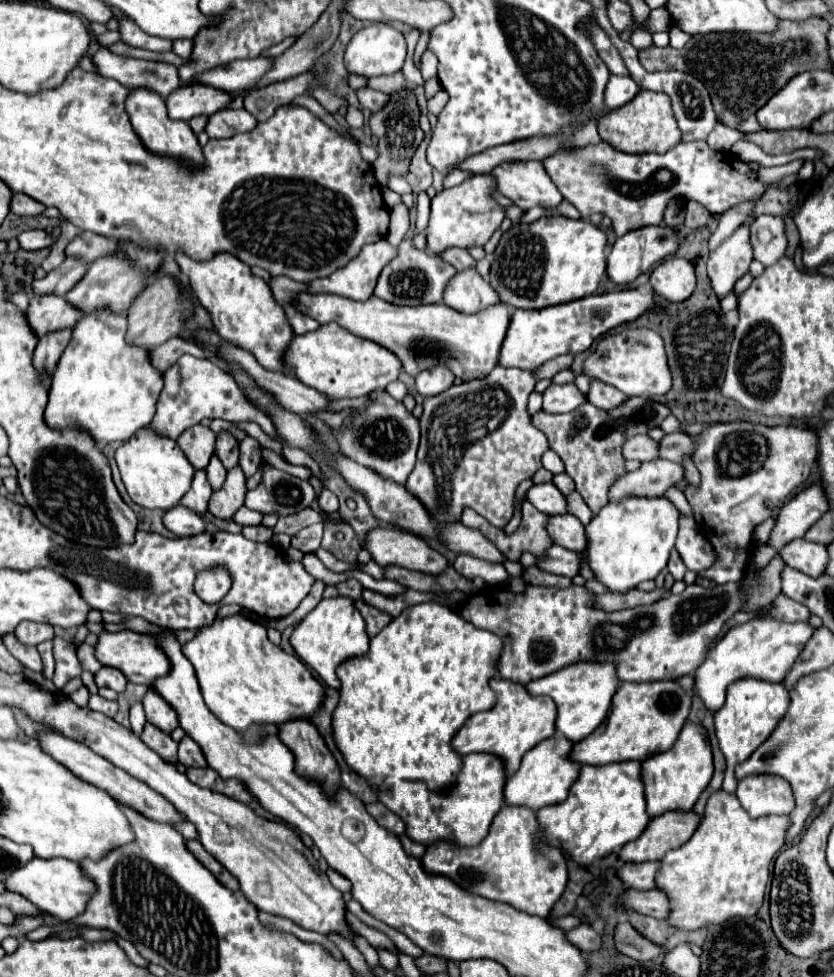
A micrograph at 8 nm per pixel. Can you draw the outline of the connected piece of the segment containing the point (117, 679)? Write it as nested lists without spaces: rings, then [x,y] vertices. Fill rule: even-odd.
[[[102,668],[102,670],[94,676],[94,682],[96,682],[98,688],[108,686],[108,688],[112,688],[112,690],[116,690],[116,692],[124,692],[124,688],[126,688],[126,684],[128,684],[126,676],[122,676],[122,672],[118,672],[116,668]]]

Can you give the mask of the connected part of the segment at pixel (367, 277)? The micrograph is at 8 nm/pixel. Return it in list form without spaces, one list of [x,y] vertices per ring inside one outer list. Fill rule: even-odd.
[[[386,240],[366,244],[354,260],[336,270],[328,278],[308,282],[308,294],[338,294],[356,302],[364,302],[374,294],[382,268],[396,256],[398,248]]]

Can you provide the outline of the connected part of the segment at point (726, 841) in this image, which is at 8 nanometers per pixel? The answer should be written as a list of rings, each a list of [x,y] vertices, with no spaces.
[[[718,790],[706,804],[704,818],[694,836],[680,848],[666,852],[656,874],[656,888],[666,892],[670,900],[668,924],[676,930],[700,930],[712,924],[724,924],[736,916],[754,916],[764,900],[764,890],[770,878],[770,862],[784,846],[784,832],[790,826],[788,816],[764,816],[754,820],[738,804],[734,794]]]

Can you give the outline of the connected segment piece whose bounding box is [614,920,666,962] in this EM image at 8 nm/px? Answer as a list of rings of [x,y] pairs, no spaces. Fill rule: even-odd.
[[[626,920],[616,924],[614,930],[614,946],[618,952],[622,952],[624,956],[630,956],[634,960],[654,960],[656,956],[660,956],[662,952],[666,952],[664,948],[652,944],[650,940],[646,940],[644,936],[640,936]]]

